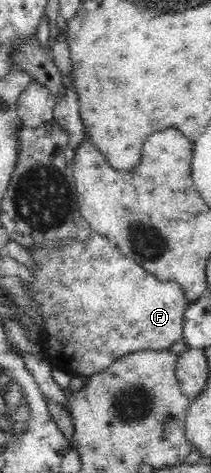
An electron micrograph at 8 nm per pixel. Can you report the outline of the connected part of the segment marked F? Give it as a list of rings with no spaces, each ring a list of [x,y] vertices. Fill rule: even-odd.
[[[91,232],[91,235],[86,240],[77,240],[77,238],[65,238],[58,242],[43,242],[40,248],[28,249],[37,263],[36,270],[32,270],[34,280],[27,283],[28,291],[31,299],[39,305],[41,317],[43,318],[41,353],[47,357],[48,362],[53,368],[60,368],[65,372],[73,375],[89,376],[95,375],[104,369],[107,369],[118,357],[126,356],[127,354],[153,349],[155,351],[169,350],[171,345],[179,339],[183,339],[183,316],[184,311],[191,304],[184,296],[181,286],[176,281],[161,281],[153,274],[147,272],[143,266],[137,264],[129,257],[125,257],[119,249],[115,247],[115,242],[97,232]]]

